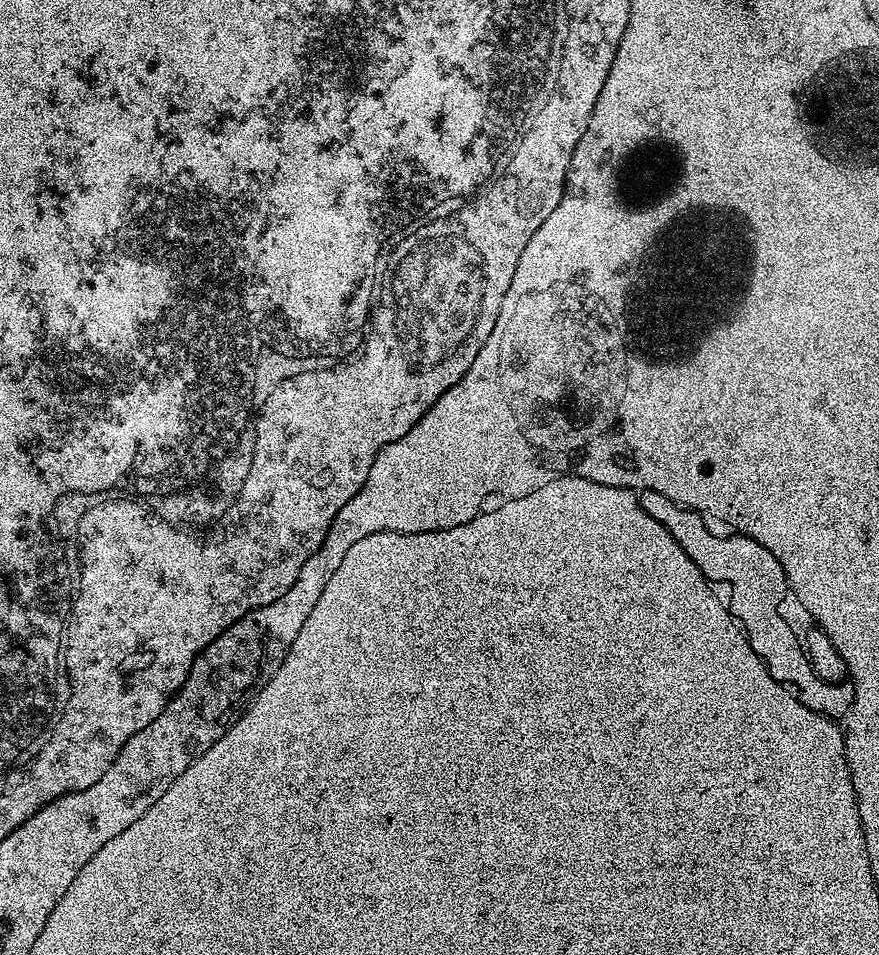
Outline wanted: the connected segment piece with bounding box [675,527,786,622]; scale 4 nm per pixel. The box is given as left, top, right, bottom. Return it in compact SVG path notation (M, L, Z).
M711 527L706 531L700 532L700 536L692 536L692 540L684 540L684 536L675 536L676 544L682 546L686 554L690 554L693 565L699 569L701 575L709 580L719 578L731 586L732 592L730 598L727 597L726 604L732 613L733 619L738 622L742 618L752 620L752 616L760 616L760 610L766 610L768 606L760 606L760 602L754 602L754 599L763 598L786 598L786 581L784 571L755 537L745 536L743 534L732 534L736 536L716 536Z

